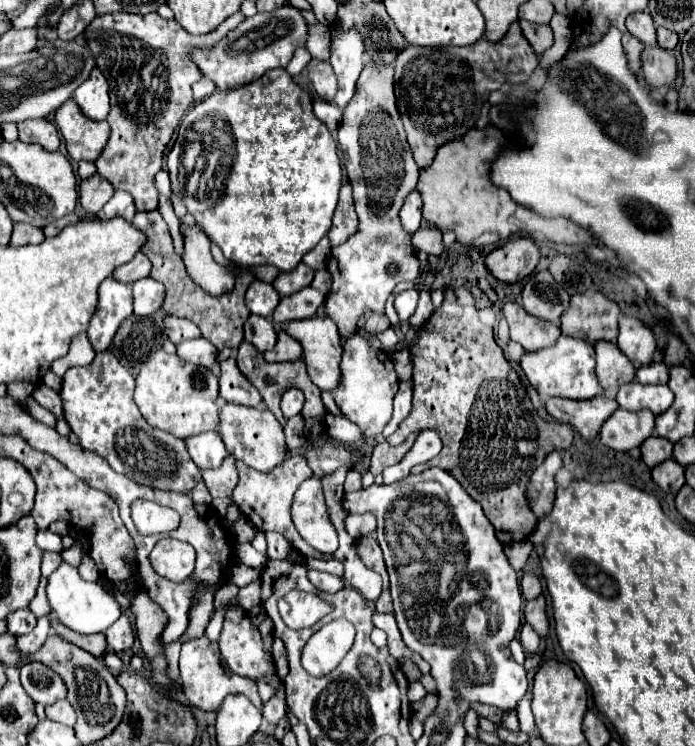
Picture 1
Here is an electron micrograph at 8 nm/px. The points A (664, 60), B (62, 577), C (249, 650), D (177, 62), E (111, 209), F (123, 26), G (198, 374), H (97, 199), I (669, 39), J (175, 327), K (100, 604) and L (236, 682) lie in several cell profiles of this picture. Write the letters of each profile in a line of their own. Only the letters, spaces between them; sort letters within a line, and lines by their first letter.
A
B K
C
D F
E
G
H
I
J
L

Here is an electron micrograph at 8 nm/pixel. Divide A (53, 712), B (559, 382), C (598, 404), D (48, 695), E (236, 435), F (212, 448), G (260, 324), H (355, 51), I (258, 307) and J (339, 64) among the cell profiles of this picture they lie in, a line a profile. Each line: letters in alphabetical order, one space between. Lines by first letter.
A
B
C
D
E
F
G
H J
I

